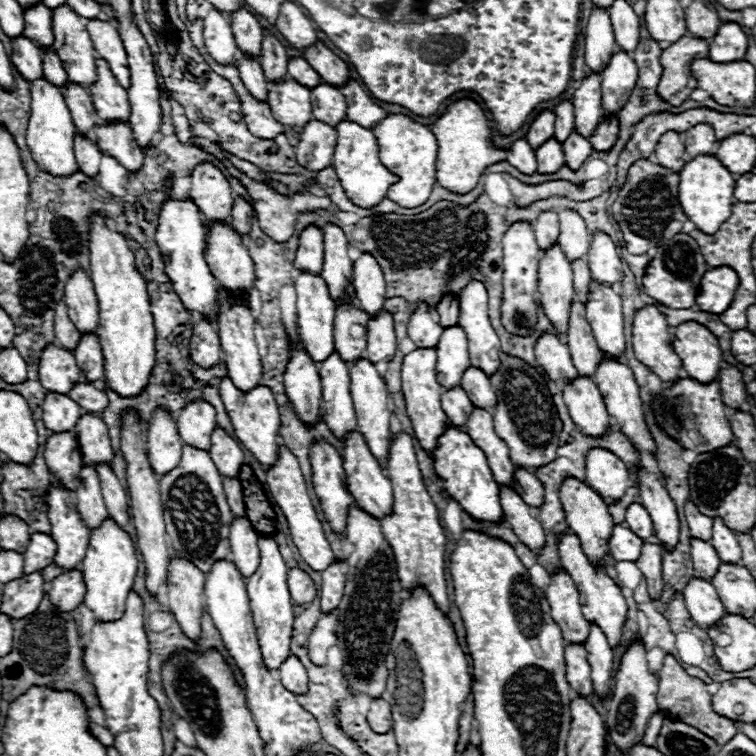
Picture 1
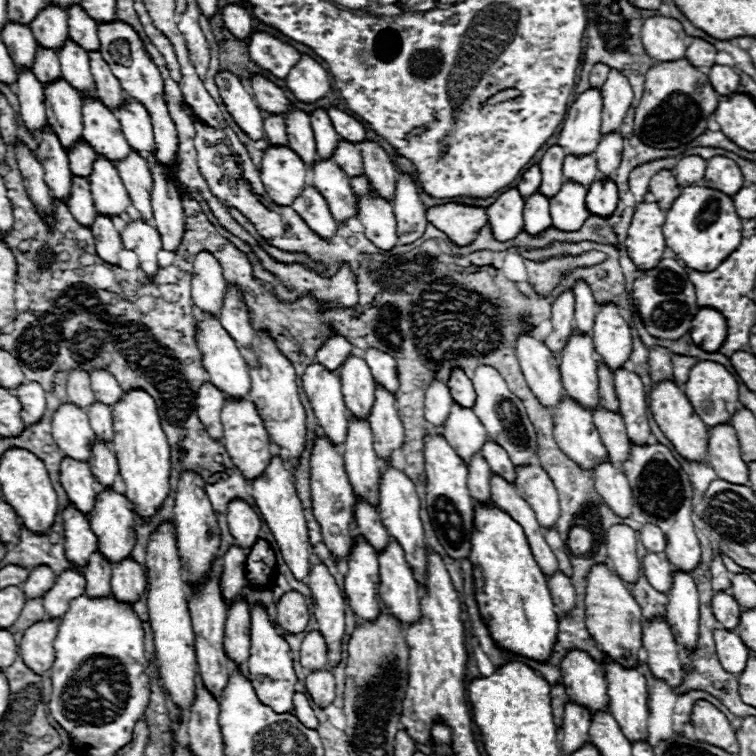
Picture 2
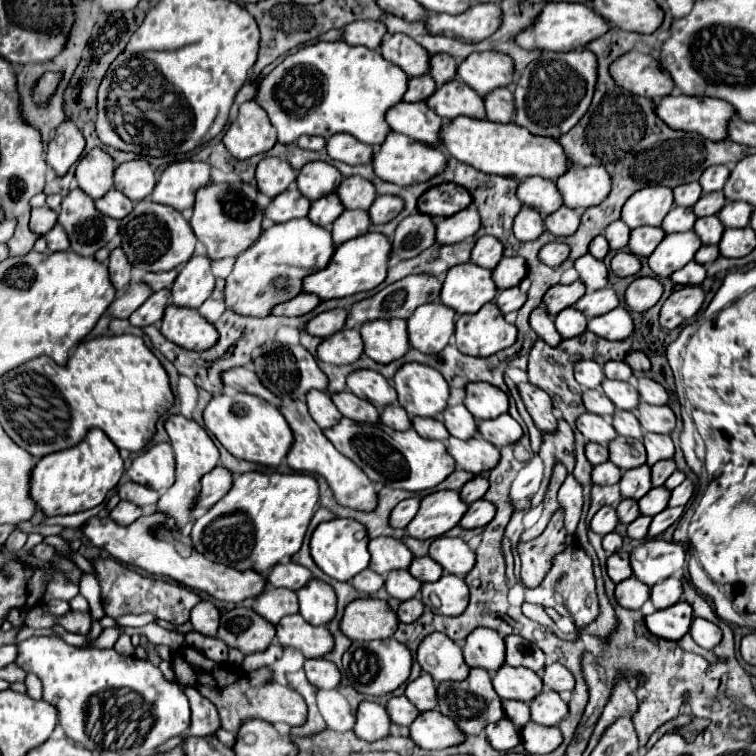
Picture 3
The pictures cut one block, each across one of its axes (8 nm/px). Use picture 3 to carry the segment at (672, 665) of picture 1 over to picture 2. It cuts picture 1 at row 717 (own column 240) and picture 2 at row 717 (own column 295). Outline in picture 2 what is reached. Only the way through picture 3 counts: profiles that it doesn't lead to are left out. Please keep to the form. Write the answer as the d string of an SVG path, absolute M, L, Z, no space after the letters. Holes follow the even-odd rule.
M696 702L690 716L690 724L694 726L694 734L698 740L724 748L730 754L738 754L738 740L728 718L710 702Z

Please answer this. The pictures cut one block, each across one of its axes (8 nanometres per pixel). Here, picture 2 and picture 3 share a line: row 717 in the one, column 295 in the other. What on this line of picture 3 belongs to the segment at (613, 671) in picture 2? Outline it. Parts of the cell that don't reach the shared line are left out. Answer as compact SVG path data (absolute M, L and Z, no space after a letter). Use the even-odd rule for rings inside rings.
M300 614L294 616L284 616L276 624L276 638L278 642L286 648L296 648L300 650L306 658L318 658L324 656L332 650L334 640L332 634L328 632L326 626L314 628L312 624L306 624Z

